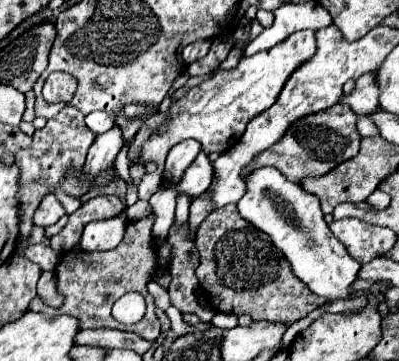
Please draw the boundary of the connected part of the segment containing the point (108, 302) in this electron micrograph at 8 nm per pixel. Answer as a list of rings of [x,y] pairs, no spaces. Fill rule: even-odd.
[[[148,215],[144,219],[132,221],[126,227],[126,235],[124,241],[112,249],[112,251],[94,251],[88,253],[80,247],[80,243],[76,243],[68,253],[62,255],[62,261],[56,267],[56,279],[58,279],[58,291],[66,297],[64,305],[60,309],[48,307],[44,305],[38,297],[30,303],[30,311],[36,313],[44,313],[46,317],[58,317],[58,315],[72,315],[74,319],[78,319],[80,329],[100,329],[100,327],[112,327],[112,329],[122,329],[122,331],[130,331],[136,333],[148,341],[156,341],[160,335],[160,321],[156,317],[156,307],[152,301],[152,295],[148,293],[146,285],[154,279],[156,275],[156,249],[154,249],[154,241],[152,241],[152,225],[156,221],[156,215]],[[128,291],[136,291],[142,293],[146,299],[146,317],[142,321],[138,321],[136,325],[122,325],[118,323],[112,315],[110,309],[114,305],[116,299],[120,299],[124,293]]]

